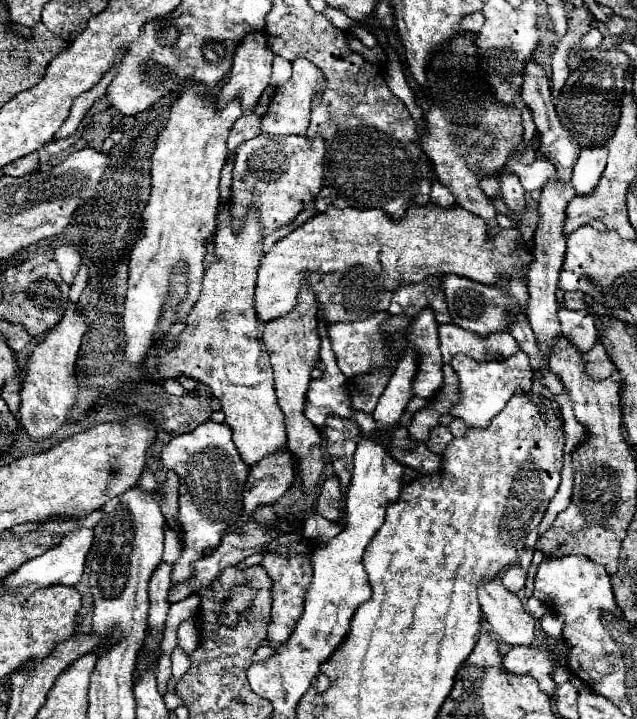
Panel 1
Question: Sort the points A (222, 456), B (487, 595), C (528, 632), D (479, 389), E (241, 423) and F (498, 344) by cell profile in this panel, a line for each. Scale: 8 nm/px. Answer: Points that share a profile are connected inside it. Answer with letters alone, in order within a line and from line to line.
A
B C
D
E
F

